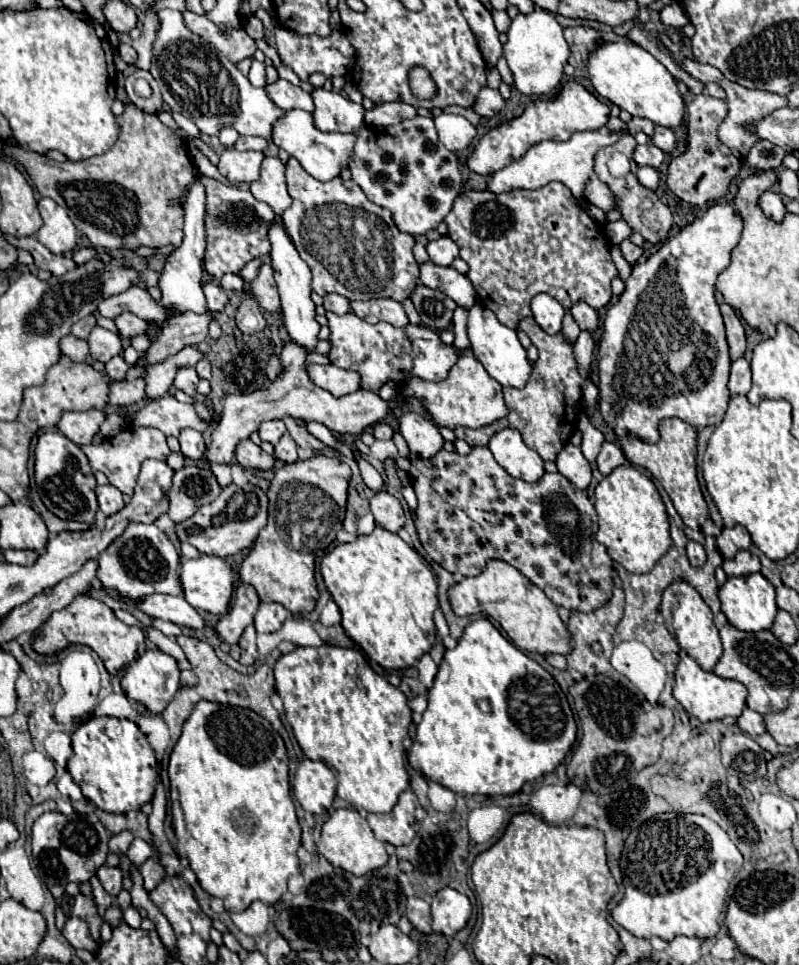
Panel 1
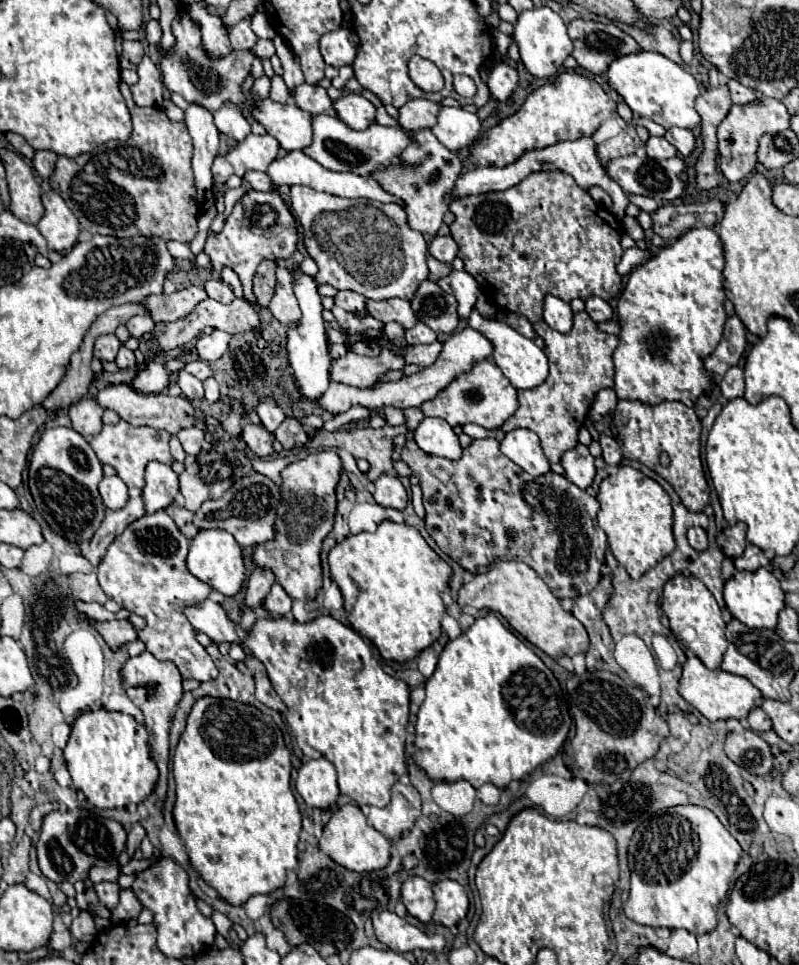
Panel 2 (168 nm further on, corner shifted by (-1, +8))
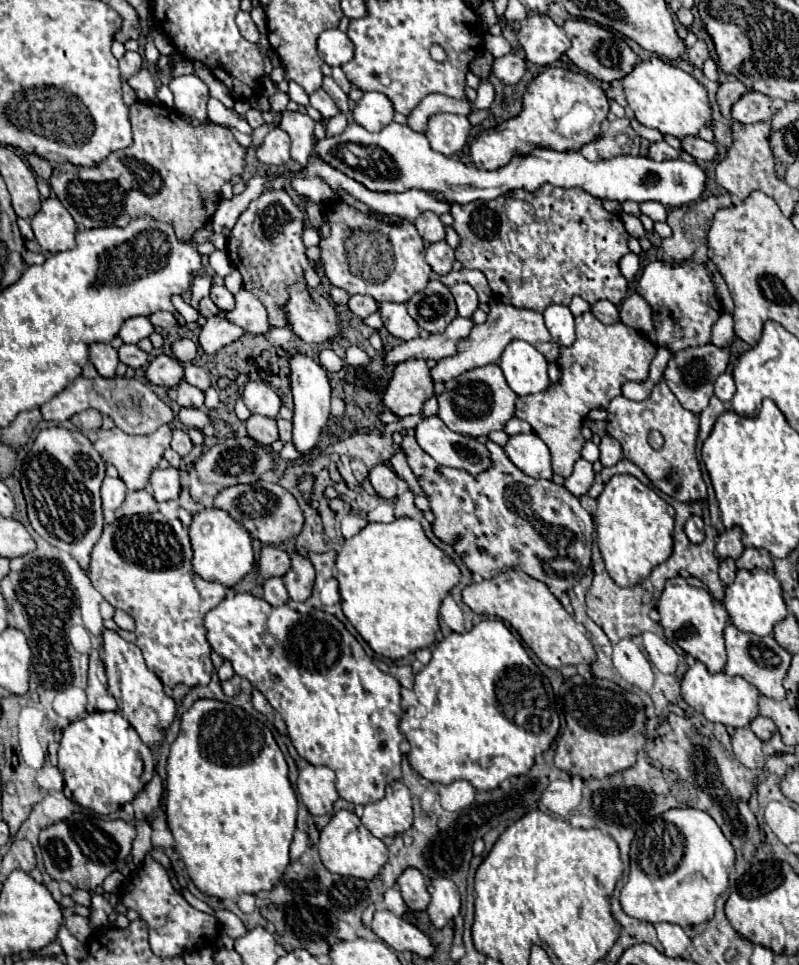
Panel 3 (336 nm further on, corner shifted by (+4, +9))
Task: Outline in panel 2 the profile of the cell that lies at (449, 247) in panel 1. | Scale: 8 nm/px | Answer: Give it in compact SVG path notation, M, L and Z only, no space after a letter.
M447 235L447 237L433 237L433 241L429 243L429 253L437 261L447 263L447 265L457 257L457 251L459 251L459 247L457 247L457 243L455 243L455 239L451 235Z

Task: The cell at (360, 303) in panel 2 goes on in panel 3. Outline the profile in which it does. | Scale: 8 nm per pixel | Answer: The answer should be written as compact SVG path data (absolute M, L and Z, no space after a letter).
M362 294L352 296L348 306L350 306L350 312L354 312L360 318L366 318L366 316L370 316L370 314L380 310L380 304L372 296L362 296Z

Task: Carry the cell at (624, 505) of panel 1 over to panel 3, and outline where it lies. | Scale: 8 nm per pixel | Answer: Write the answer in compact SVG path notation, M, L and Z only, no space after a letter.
M616 474L596 502L596 540L610 578L622 588L642 582L672 554L674 508L630 474Z

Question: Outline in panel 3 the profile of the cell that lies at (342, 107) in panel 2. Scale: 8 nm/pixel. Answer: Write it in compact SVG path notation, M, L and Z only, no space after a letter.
M366 92L356 104L352 116L360 126L368 128L368 132L380 132L392 122L394 106L392 100L386 98L382 92Z

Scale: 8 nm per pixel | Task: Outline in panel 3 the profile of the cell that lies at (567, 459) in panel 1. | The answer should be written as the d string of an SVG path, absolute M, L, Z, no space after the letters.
M578 460L576 466L574 466L572 476L566 478L566 484L564 484L564 486L566 486L566 490L568 490L570 494L574 494L576 498L580 498L580 496L584 496L584 494L590 490L592 482L594 482L592 464L586 462L586 460Z

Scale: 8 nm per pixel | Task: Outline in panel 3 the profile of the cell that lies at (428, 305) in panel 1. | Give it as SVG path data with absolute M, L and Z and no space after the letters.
M436 278L430 280L422 292L412 296L406 306L408 314L416 320L416 324L430 334L442 334L446 326L458 316L450 288Z

